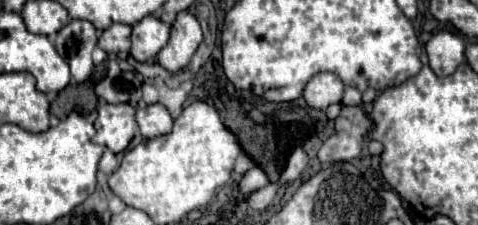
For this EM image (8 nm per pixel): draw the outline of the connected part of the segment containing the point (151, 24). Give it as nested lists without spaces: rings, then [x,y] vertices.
[[[146,16],[144,20],[132,26],[132,58],[138,62],[148,62],[158,56],[170,36],[170,26],[160,22],[154,16]]]

